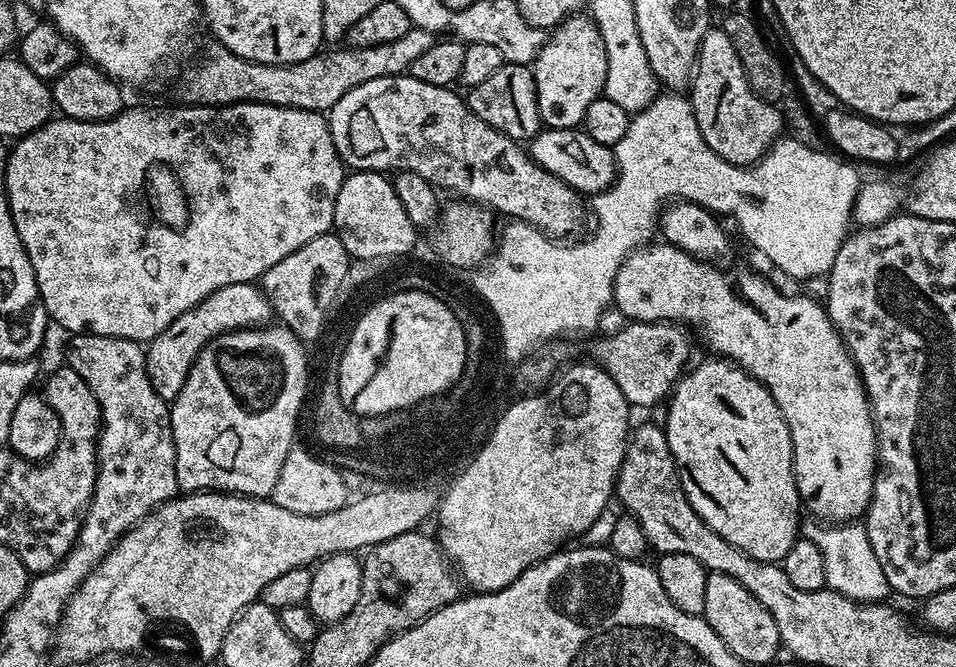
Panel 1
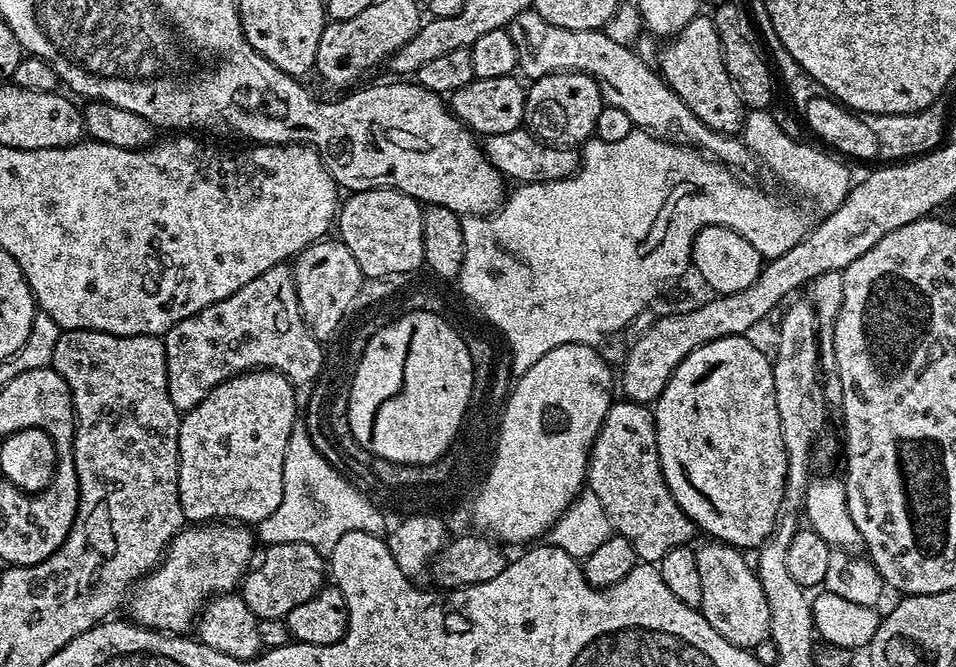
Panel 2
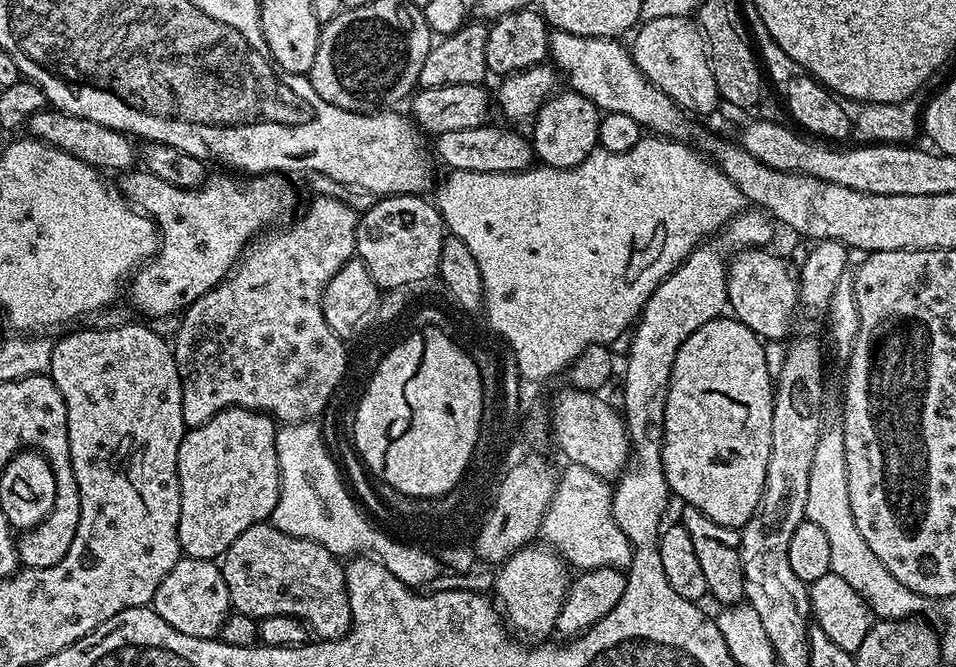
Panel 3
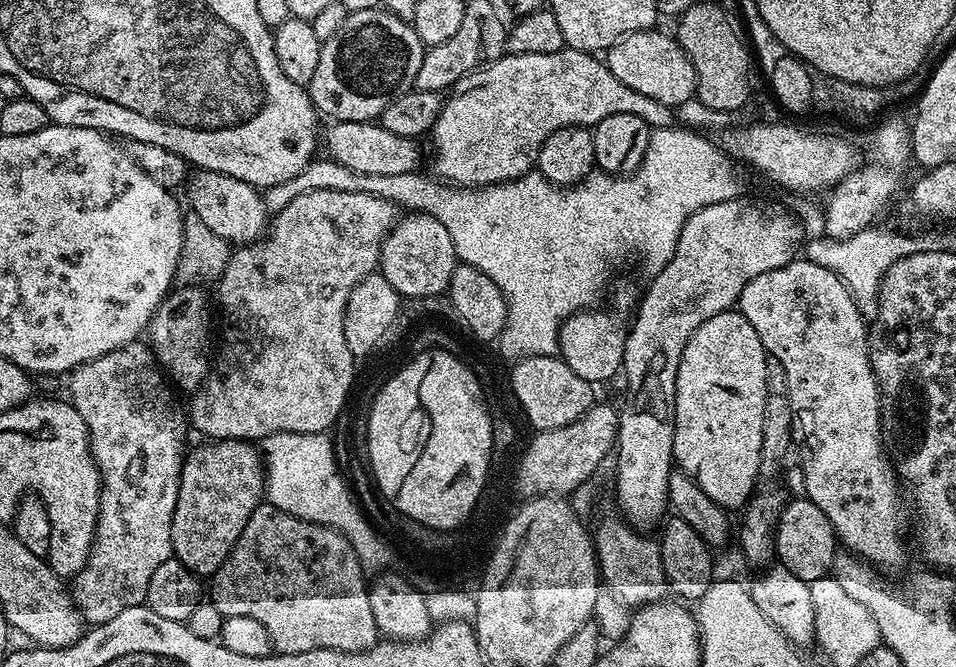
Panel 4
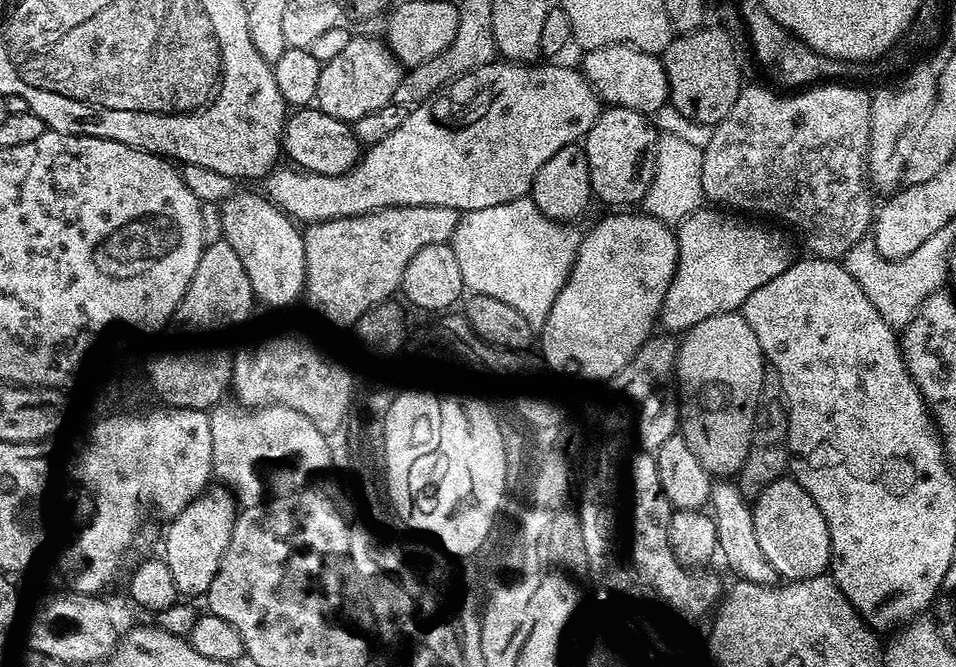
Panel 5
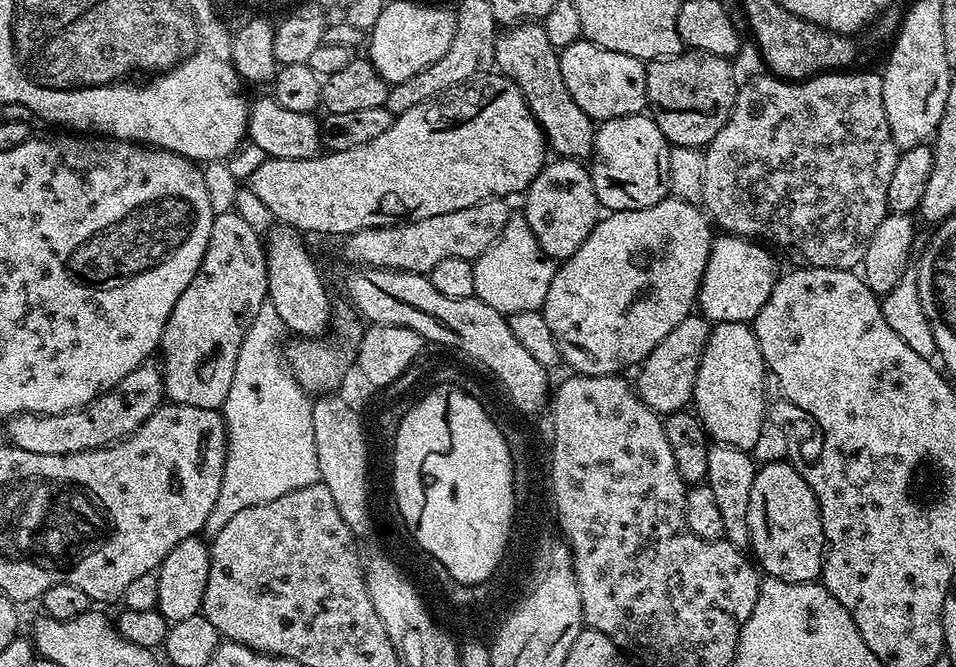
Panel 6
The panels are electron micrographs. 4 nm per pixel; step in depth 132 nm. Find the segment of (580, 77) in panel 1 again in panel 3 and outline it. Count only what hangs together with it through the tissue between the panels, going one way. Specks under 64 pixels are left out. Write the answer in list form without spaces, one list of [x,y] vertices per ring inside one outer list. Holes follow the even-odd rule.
[[[560,90],[548,97],[531,121],[530,139],[535,159],[549,168],[573,168],[598,147],[601,109],[595,102],[571,90]]]

